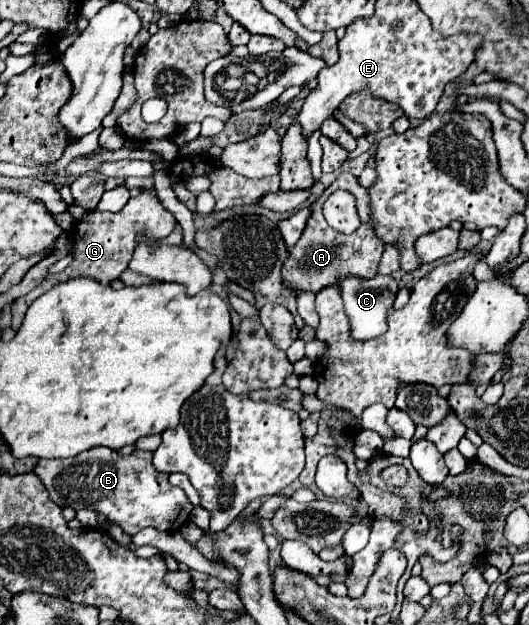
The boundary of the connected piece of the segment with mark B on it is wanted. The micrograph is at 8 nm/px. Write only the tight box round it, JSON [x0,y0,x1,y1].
[34,447,194,535]

